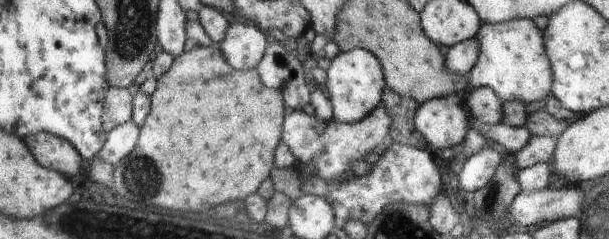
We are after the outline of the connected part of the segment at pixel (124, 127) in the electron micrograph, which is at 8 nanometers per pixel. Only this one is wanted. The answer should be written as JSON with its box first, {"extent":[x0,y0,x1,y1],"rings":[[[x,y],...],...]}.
{"extent":[98,121,140,166],"rings":[[[133,121],[114,127],[107,133],[98,156],[112,166],[116,166],[133,151],[138,142],[139,132],[140,127]]]}

